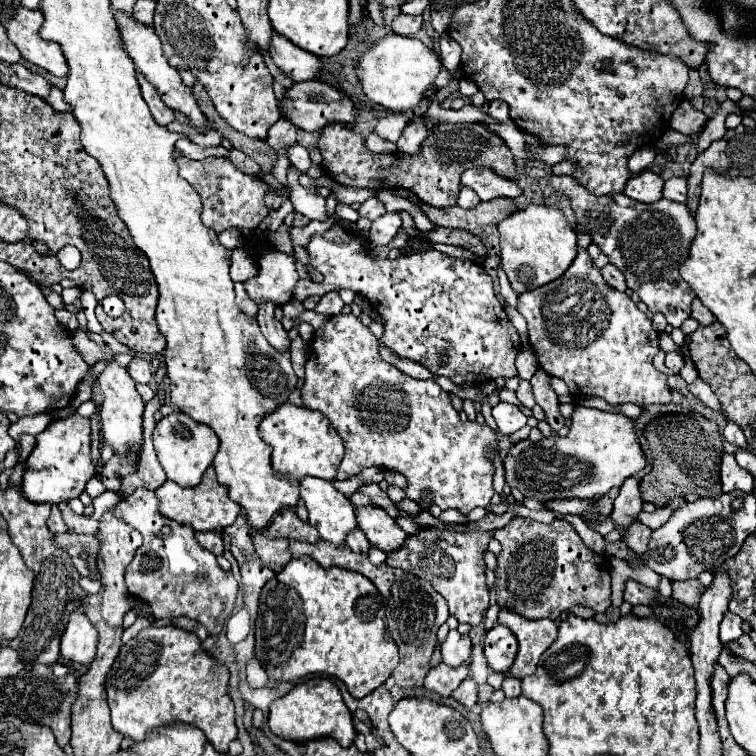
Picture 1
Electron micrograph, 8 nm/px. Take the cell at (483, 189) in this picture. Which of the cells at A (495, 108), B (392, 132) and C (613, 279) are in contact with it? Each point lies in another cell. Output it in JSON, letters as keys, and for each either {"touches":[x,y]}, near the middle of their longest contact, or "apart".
{"A":"apart","B":"apart","C":"apart"}

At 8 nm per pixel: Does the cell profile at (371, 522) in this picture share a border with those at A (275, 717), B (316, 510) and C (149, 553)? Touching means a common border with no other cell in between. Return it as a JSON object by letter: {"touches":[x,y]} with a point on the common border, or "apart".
{"A":"apart","B":{"touches":[355,517]},"C":"apart"}

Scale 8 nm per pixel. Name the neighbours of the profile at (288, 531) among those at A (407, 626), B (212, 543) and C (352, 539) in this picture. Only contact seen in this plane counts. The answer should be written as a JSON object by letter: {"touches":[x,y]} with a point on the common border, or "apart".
{"A":{"touches":[305,541]},"B":"apart","C":"apart"}

